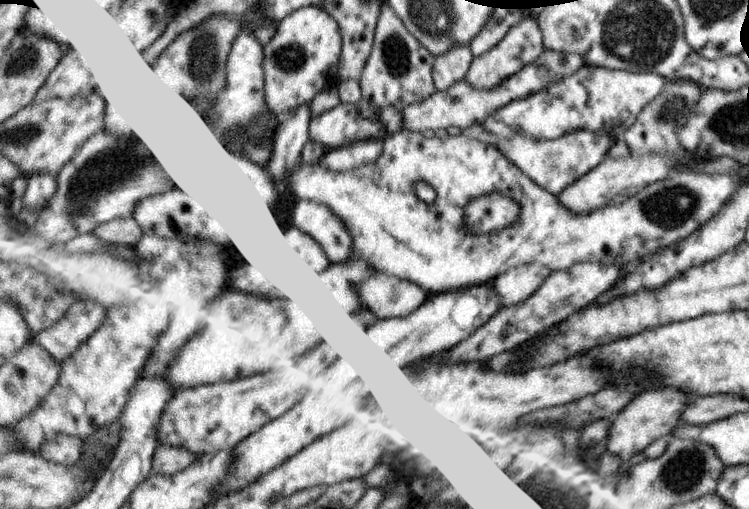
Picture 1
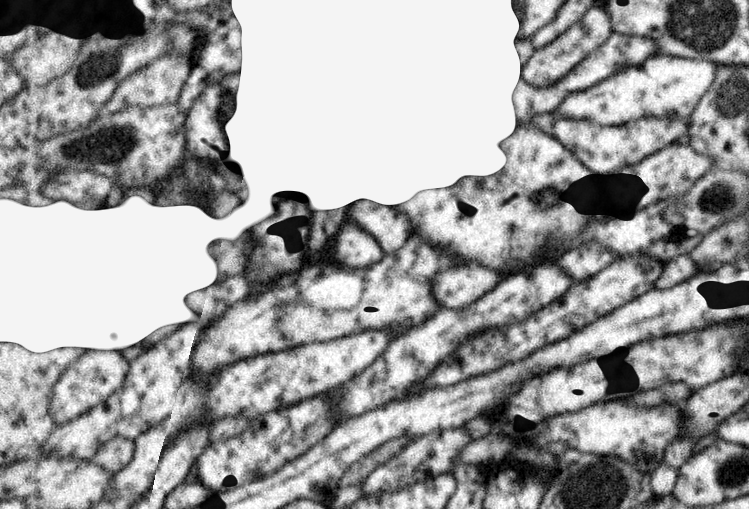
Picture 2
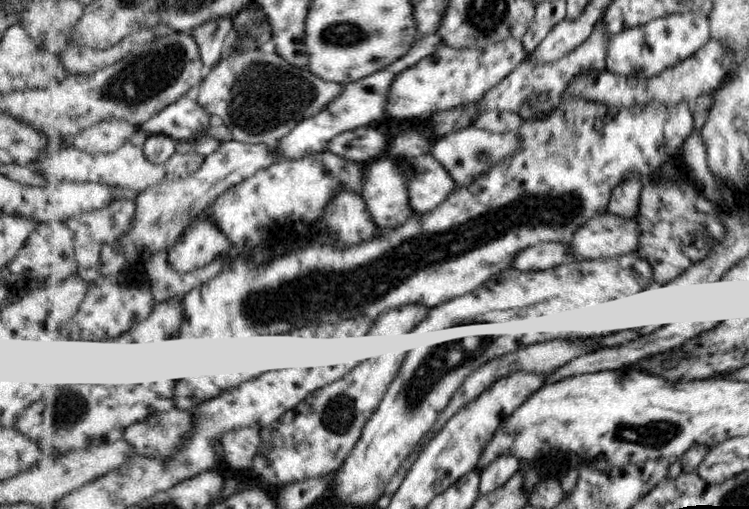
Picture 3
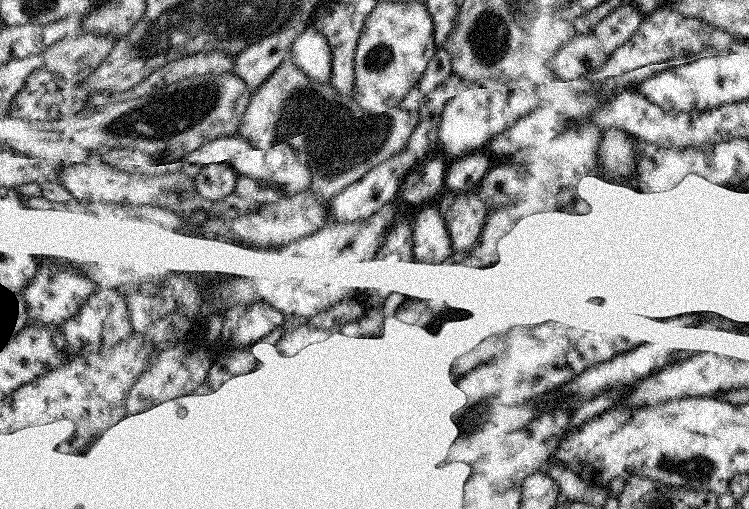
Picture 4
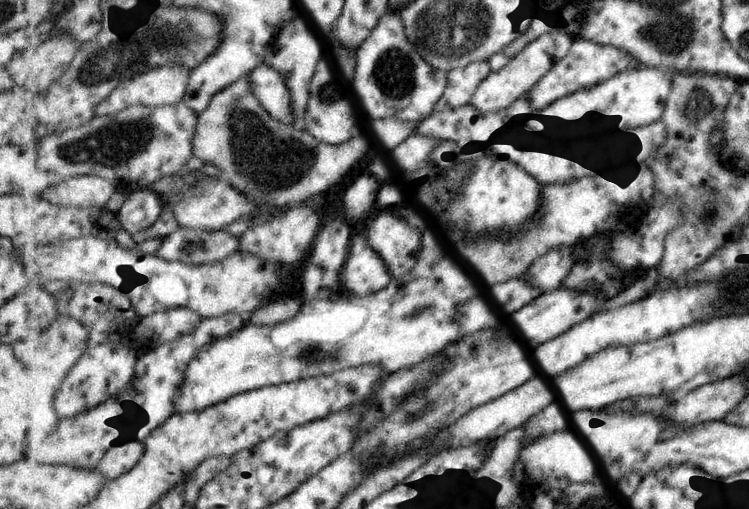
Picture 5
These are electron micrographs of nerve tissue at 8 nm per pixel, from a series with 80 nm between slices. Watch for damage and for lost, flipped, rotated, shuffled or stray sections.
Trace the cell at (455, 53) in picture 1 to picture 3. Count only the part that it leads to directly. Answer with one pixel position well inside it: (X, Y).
(547, 17)

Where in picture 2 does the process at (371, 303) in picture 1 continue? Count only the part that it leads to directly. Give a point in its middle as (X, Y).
(456, 289)

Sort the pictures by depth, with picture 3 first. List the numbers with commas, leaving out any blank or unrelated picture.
3, 4, 5, 2, 1

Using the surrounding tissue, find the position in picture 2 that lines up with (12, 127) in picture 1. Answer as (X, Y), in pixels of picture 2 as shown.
(93, 136)

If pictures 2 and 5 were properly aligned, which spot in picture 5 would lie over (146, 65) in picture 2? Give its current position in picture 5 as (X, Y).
(150, 64)

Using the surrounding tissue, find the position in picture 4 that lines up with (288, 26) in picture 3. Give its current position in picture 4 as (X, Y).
(345, 50)

